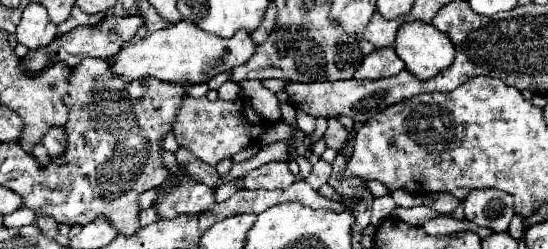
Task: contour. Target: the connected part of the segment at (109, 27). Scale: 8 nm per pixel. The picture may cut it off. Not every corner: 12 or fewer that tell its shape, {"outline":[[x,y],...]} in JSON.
{"outline":[[105,17],[49,47],[29,51],[27,73],[51,63],[109,59],[133,39],[141,17]]}

